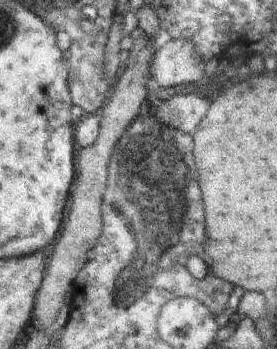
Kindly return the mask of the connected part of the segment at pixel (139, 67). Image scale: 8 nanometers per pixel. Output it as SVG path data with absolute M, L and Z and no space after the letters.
M136 34L126 61L127 67L120 75L118 82L114 84L114 93L100 115L98 137L90 147L79 148L78 158L75 161L78 172L75 181L76 189L72 193L72 206L68 213L68 221L64 225L64 231L58 237L58 243L49 249L29 328L36 327L48 332L55 324L58 311L68 302L69 295L73 291L74 280L89 261L86 253L97 244L102 231L101 203L107 184L107 169L116 143L123 136L127 127L147 108L146 93L151 86L154 86L151 79L151 59L156 49L154 41L151 41L146 34Z

